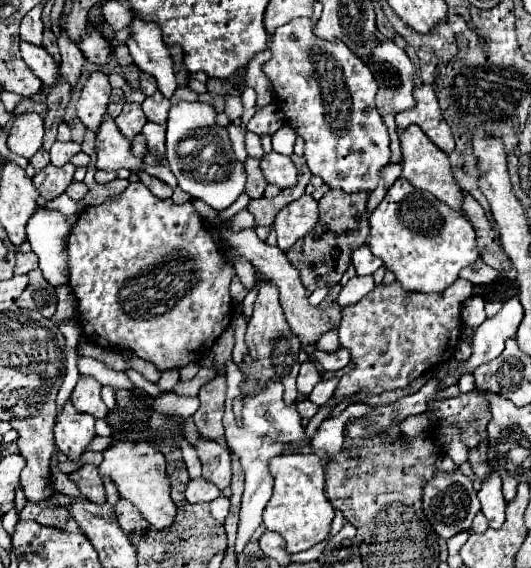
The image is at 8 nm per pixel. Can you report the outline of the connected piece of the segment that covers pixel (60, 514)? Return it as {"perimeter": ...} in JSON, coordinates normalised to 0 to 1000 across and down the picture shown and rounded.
{"perimeter":[[[51,884],[36,905],[36,915],[66,915],[81,926],[111,930],[119,937],[153,937],[141,912],[122,894],[92,894],[85,887],[58,887]]]}

